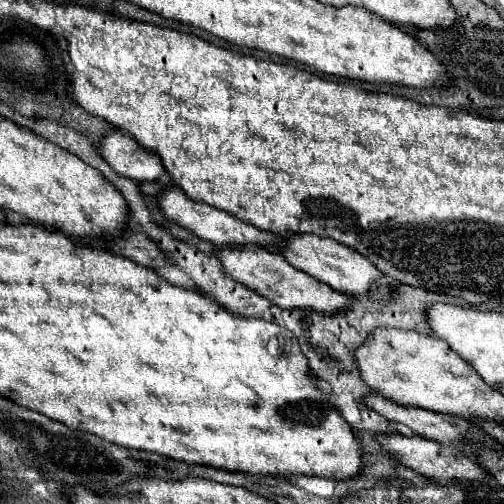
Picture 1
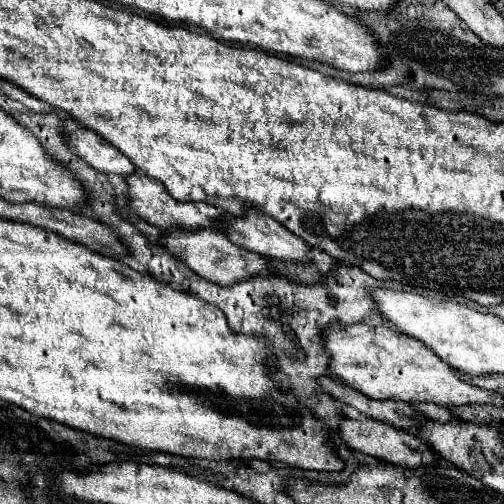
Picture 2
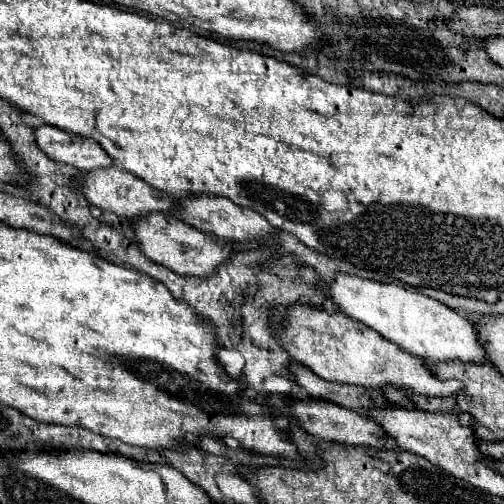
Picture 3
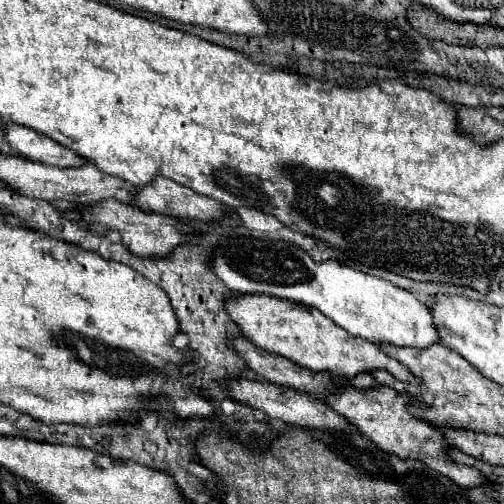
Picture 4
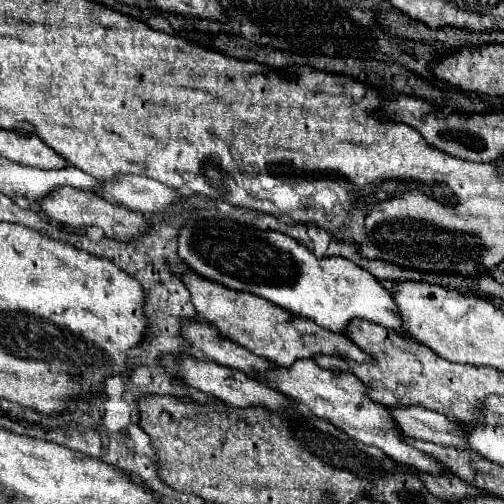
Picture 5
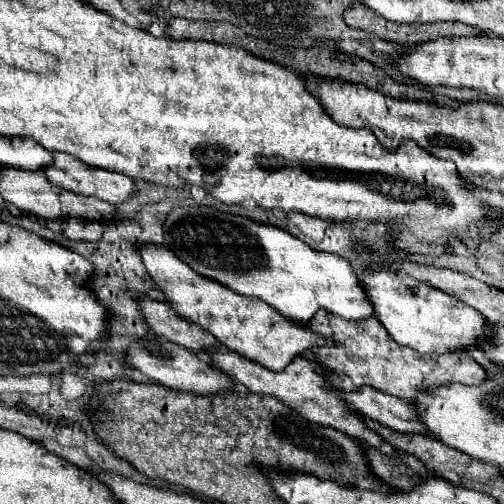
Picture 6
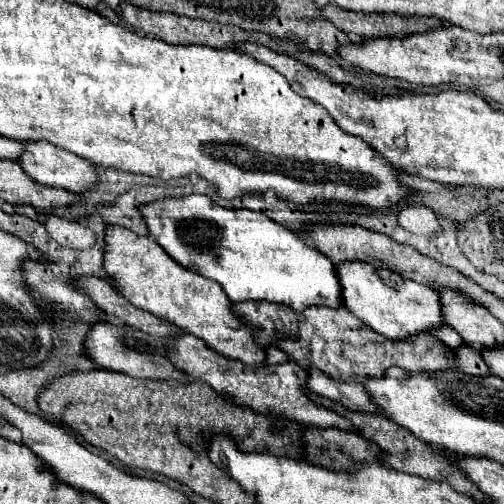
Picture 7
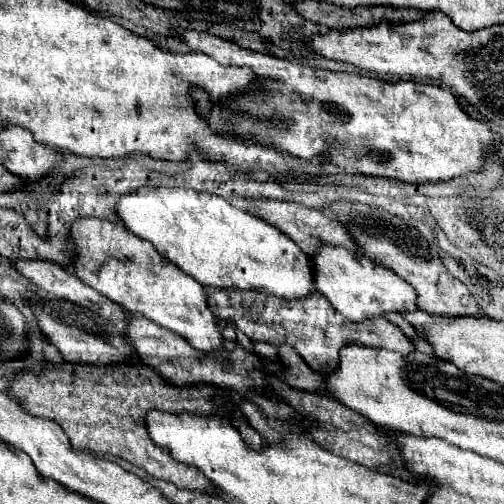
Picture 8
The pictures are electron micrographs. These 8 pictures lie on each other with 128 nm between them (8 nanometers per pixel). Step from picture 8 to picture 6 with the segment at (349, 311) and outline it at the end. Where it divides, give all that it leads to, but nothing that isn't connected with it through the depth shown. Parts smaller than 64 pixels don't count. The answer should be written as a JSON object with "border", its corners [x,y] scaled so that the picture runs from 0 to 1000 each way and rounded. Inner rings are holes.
{"border":[[[730,532],[714,544],[714,563],[742,611],[746,635],[762,643],[770,663],[798,687],[813,687],[837,702],[877,702],[944,687],[952,671],[968,667],[968,635],[956,623],[845,560],[786,540]]]}

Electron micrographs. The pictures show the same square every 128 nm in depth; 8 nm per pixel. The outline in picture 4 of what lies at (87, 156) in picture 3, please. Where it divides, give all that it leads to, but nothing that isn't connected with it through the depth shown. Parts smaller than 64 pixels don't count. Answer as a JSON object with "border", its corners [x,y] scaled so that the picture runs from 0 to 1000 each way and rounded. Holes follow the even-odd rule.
{"border":[[[8,246],[8,274],[20,286],[20,294],[28,294],[40,310],[63,321],[115,329],[115,333],[143,333],[171,325],[151,302],[36,246]]]}

